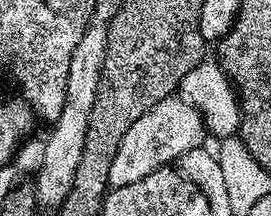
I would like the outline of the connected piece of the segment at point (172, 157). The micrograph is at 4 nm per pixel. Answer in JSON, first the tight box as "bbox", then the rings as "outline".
{"bbox":[109,96,207,187],"outline":[[[170,96],[159,100],[155,108],[143,112],[131,128],[121,137],[119,148],[115,152],[115,160],[109,165],[110,187],[123,184],[135,184],[135,180],[143,180],[143,176],[151,176],[151,172],[176,163],[187,152],[202,145],[207,138],[205,120],[200,110],[185,108],[180,97]]]}

